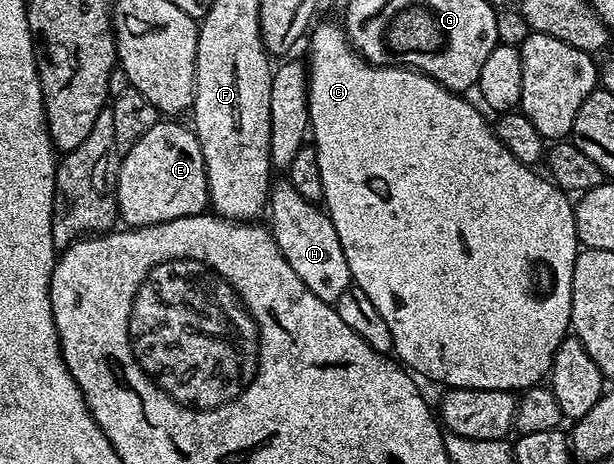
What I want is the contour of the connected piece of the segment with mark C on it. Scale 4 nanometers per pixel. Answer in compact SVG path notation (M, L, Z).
M340 23L319 24L307 36L307 75L311 144L317 149L319 174L323 177L323 208L335 226L335 234L339 234L339 246L343 246L352 283L371 298L371 306L379 310L383 322L387 322L387 330L391 330L392 355L410 373L438 380L449 388L482 388L517 394L540 385L548 377L555 350L571 328L571 290L579 251L574 201L552 179L541 177L530 165L519 162L519 158L503 146L494 125L485 121L486 113L465 100L469 98L445 88L416 68L367 64L349 43Z

